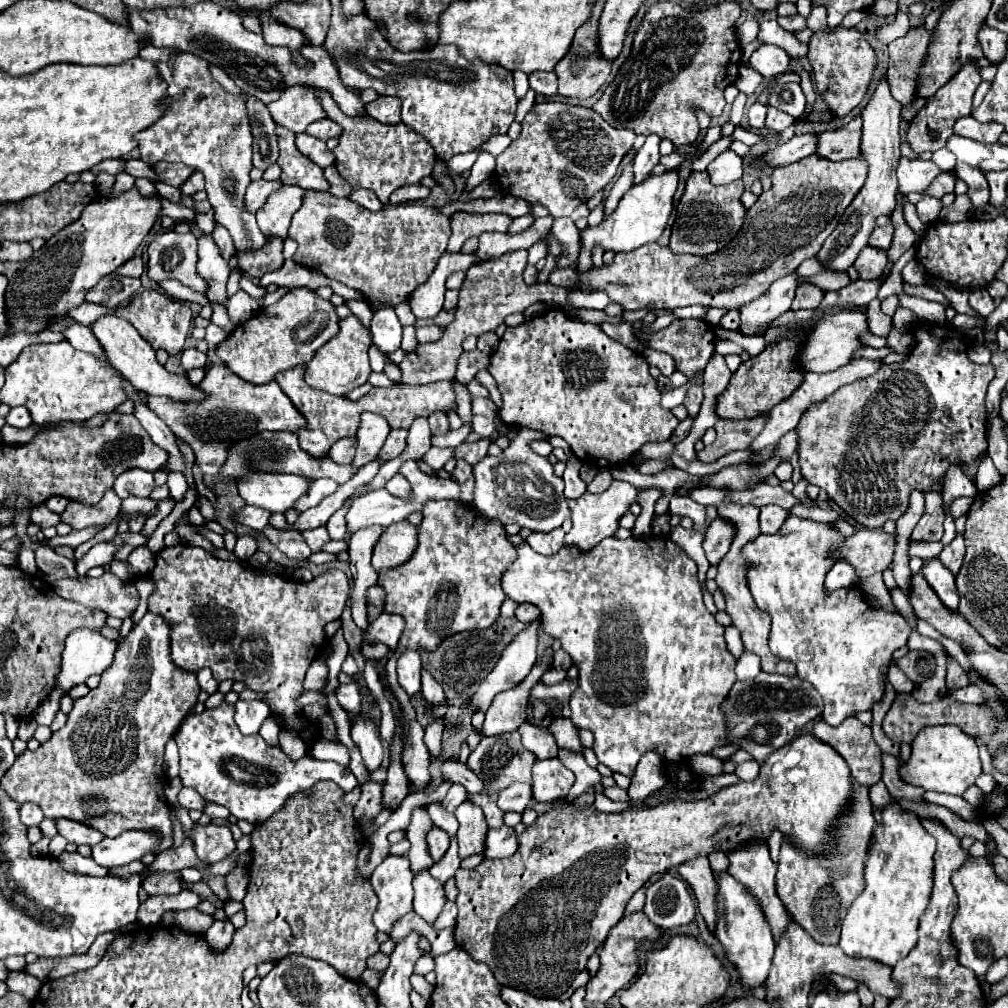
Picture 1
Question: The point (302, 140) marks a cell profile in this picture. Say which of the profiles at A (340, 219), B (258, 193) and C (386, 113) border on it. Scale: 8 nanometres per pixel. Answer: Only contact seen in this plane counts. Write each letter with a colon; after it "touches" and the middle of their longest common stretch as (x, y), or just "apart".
A: apart
B: apart
C: apart

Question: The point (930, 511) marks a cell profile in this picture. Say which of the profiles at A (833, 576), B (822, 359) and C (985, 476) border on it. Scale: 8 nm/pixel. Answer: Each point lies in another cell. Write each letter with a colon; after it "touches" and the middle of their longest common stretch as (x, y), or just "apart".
A: apart
B: apart
C: apart

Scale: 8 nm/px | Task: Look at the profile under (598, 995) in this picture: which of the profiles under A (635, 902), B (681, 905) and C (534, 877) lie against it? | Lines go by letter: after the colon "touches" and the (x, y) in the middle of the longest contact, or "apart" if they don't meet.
A: touches (633, 912)
B: touches (651, 921)
C: touches (611, 928)

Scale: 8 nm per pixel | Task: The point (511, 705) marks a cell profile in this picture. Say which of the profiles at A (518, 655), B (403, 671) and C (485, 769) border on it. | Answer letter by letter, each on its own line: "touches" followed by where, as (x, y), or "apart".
A: touches (510, 688)
B: apart
C: touches (500, 733)

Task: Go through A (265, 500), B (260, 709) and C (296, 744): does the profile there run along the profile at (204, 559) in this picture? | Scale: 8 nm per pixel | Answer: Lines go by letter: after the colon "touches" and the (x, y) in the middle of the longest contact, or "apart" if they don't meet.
A: apart
B: touches (268, 706)
C: touches (297, 733)

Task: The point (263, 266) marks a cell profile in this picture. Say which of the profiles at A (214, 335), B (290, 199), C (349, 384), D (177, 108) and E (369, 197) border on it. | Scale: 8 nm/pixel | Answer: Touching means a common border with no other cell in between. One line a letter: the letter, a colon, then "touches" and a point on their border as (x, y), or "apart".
A: apart
B: touches (275, 237)
C: apart
D: touches (253, 250)
E: apart

